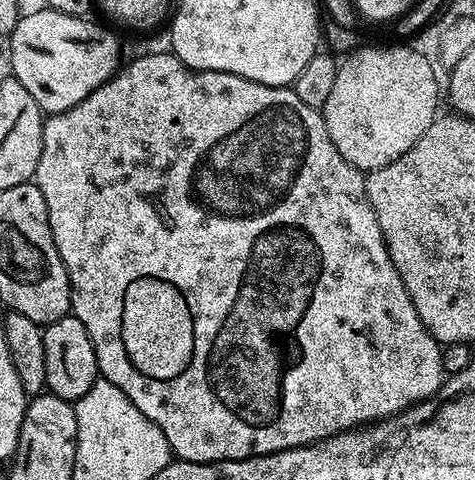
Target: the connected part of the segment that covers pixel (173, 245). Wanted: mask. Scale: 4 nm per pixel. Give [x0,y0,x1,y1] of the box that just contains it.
[33,51,445,464]

